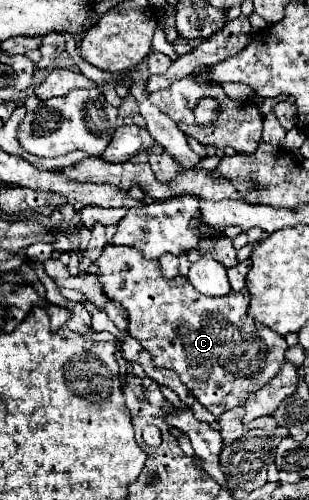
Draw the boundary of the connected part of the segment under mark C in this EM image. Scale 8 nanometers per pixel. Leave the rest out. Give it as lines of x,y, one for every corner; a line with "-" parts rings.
105,246
101,256
87,268
87,272
99,278
101,288
109,300
119,302
127,310
129,334
151,354
155,366
177,372
181,382
193,392
193,396
215,416
221,416
229,408
243,406
247,398
263,388
285,364
287,342
273,330
255,328
255,322
247,314
247,306
251,300
247,288
223,298
203,296
191,286
191,282
181,276
165,280
161,276
157,260
147,260
139,250
127,246

